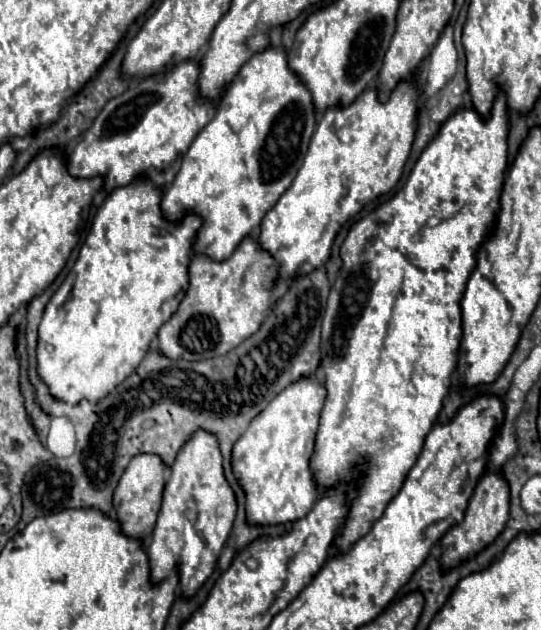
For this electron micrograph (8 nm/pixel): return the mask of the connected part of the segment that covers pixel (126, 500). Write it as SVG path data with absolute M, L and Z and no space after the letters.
M137 454L131 458L129 466L125 468L119 486L115 490L113 506L117 510L117 520L121 522L121 528L127 536L133 538L147 538L157 522L157 514L163 500L163 488L165 488L165 462L157 454Z

